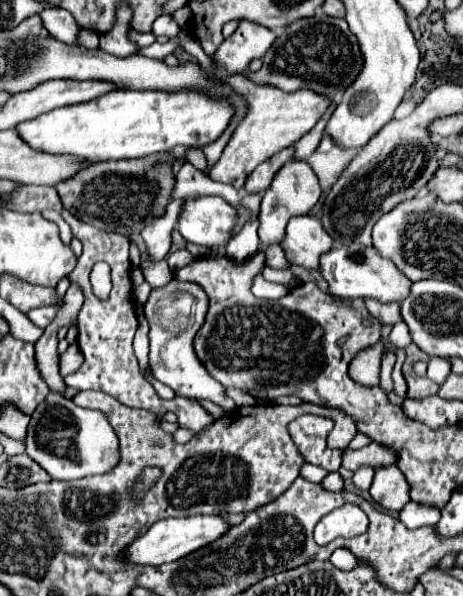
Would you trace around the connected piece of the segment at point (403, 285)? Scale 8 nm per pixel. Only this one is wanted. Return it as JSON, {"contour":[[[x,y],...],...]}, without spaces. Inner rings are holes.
{"contour":[[[348,244],[334,246],[320,256],[320,274],[328,282],[328,292],[338,298],[376,298],[380,302],[402,302],[412,282],[386,258],[382,258],[372,246]]]}

